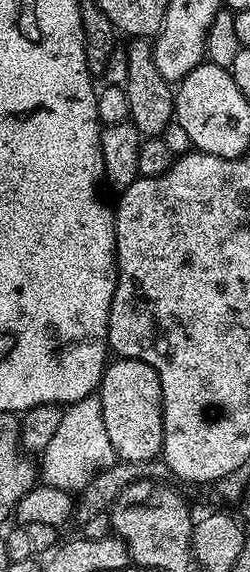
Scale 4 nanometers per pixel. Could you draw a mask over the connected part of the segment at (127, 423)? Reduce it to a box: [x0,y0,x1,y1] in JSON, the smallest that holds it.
[99,358,163,463]

